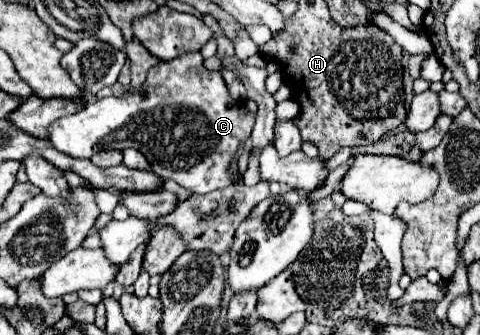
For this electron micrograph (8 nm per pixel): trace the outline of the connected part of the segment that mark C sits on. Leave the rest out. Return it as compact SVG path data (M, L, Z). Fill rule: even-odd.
M190 51L172 61L164 61L152 67L146 79L146 95L128 93L122 99L104 97L88 103L84 109L76 111L70 117L54 121L48 127L48 141L54 145L54 149L74 159L90 159L98 151L122 151L126 147L134 147L144 153L144 157L150 161L150 171L156 173L160 179L174 179L192 193L210 193L214 189L224 189L234 183L228 173L228 165L238 145L248 139L252 125L254 115L244 109L244 103L242 109L238 109L238 101L228 95L222 75L218 71L208 71L202 65L200 51Z

